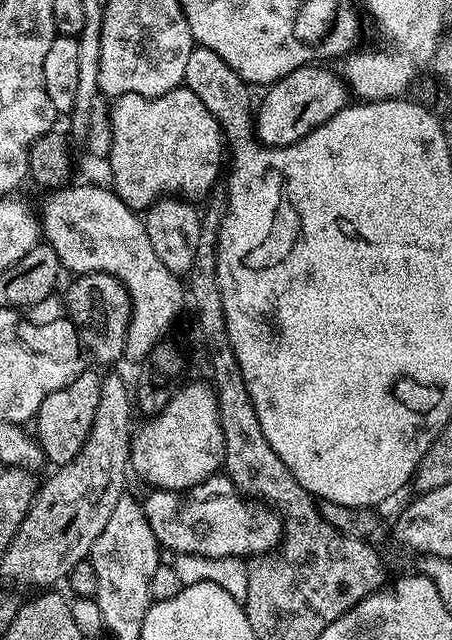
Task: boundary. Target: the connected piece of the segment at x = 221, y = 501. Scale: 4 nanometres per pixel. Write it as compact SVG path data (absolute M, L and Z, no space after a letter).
M214 475L205 479L201 483L197 483L192 489L183 492L175 492L173 490L155 489L149 492L147 498L142 498L141 504L144 511L147 513L147 518L151 524L153 535L158 539L160 546L164 550L172 549L172 554L178 555L180 553L196 553L199 557L237 557L240 559L258 559L264 555L270 554L272 551L278 550L283 539L283 521L279 518L278 513L269 505L256 503L254 500L248 499L240 493L237 486L229 480L225 475Z

